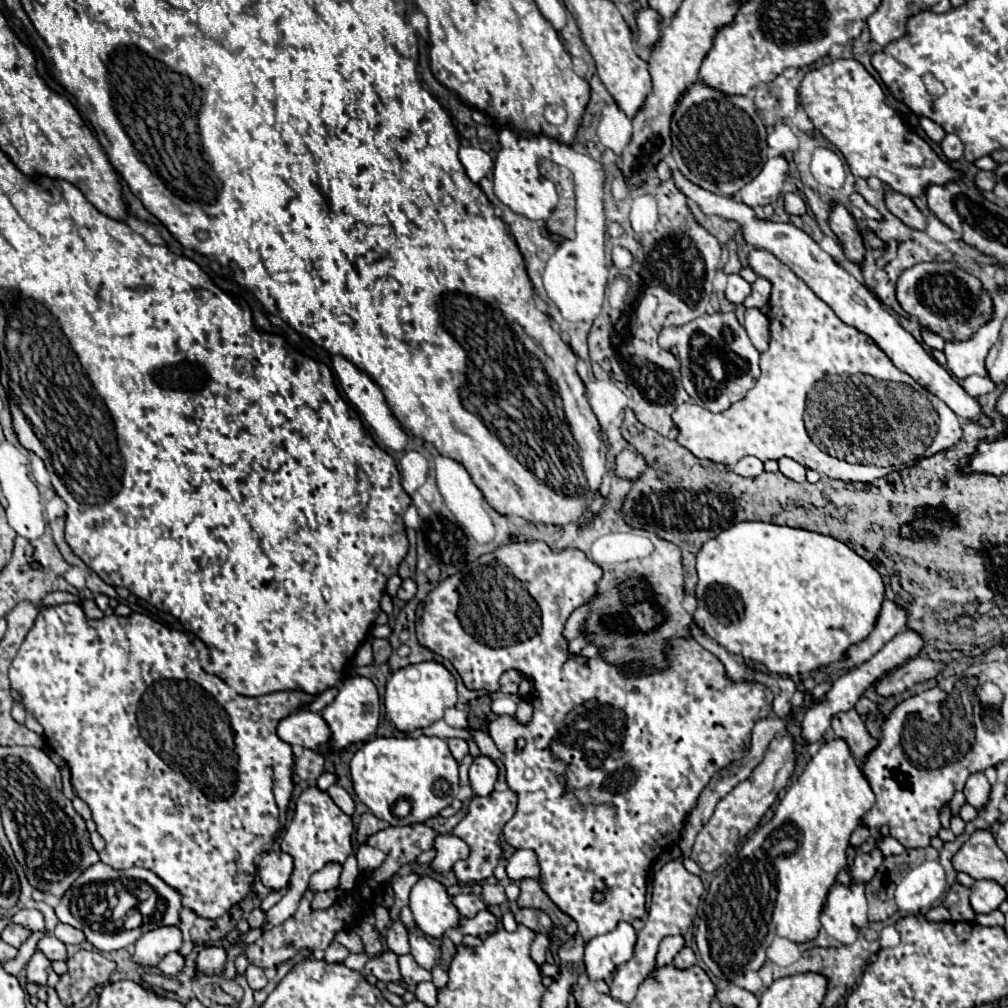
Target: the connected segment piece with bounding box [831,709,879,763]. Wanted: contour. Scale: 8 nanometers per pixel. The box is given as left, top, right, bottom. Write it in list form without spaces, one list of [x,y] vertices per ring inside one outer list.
[[[851,709],[851,711],[847,711],[847,713],[835,715],[831,725],[833,725],[835,735],[847,741],[847,745],[849,745],[851,751],[853,751],[853,755],[855,755],[861,763],[863,763],[863,759],[871,753],[871,747],[875,747],[875,743],[879,743],[877,739],[873,739],[873,737],[867,733],[867,729],[865,729],[865,725],[863,725],[863,721],[859,719],[859,715],[857,715],[855,709]]]

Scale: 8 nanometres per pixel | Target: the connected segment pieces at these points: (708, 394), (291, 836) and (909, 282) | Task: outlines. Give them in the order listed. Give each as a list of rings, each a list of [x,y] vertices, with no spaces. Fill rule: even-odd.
[[[707,313],[683,327],[665,327],[659,345],[681,361],[681,381],[689,397],[713,413],[725,411],[731,403],[745,397],[759,377],[759,351],[749,341],[735,313]]]
[[[309,787],[307,791],[301,793],[301,797],[297,799],[297,807],[295,807],[295,815],[291,819],[291,825],[287,827],[283,841],[281,841],[281,851],[285,851],[293,857],[291,887],[289,887],[287,895],[267,911],[265,923],[261,927],[263,931],[267,931],[267,927],[281,925],[285,919],[289,919],[297,911],[299,899],[303,897],[303,893],[307,889],[307,881],[315,871],[321,871],[327,863],[343,865],[345,859],[349,855],[353,855],[353,843],[351,843],[353,829],[355,829],[353,819],[349,815],[345,815],[331,801],[329,793],[323,793],[317,787]]]
[[[951,261],[919,263],[897,281],[897,301],[909,313],[919,317],[919,323],[943,339],[969,339],[983,323],[991,319],[991,299],[983,291],[981,281]]]

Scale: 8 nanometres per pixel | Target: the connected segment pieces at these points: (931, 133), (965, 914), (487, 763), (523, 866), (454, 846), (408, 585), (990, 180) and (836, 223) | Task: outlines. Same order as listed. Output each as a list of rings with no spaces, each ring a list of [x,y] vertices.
[[[921,117],[921,119],[919,119],[919,125],[921,125],[921,129],[927,133],[929,139],[933,139],[935,143],[941,143],[941,141],[943,141],[945,131],[943,131],[935,121],[931,121],[931,119],[927,119],[927,117]]]
[[[957,881],[951,885],[949,893],[945,895],[943,905],[949,909],[953,921],[973,921],[975,919],[975,911],[971,911],[971,903],[969,903],[969,889]]]
[[[477,755],[469,767],[469,781],[475,795],[489,795],[497,781],[497,765],[487,755]]]
[[[519,849],[507,861],[507,875],[511,881],[521,881],[527,877],[539,877],[539,861],[531,849]]]
[[[437,835],[433,849],[435,849],[435,857],[433,857],[429,869],[439,875],[447,875],[455,861],[467,859],[467,855],[469,855],[467,843],[455,835]]]
[[[405,579],[403,585],[401,585],[399,591],[397,591],[397,597],[399,597],[401,601],[409,601],[409,599],[415,595],[415,591],[417,591],[415,581],[413,581],[413,579]]]
[[[981,171],[977,177],[975,177],[975,183],[979,189],[983,191],[993,191],[995,187],[995,173],[993,171]]]
[[[833,205],[831,215],[829,215],[829,223],[831,223],[831,229],[835,231],[835,235],[839,237],[841,247],[843,247],[843,259],[839,263],[843,265],[843,263],[863,261],[863,255],[865,255],[863,235],[859,231],[859,227],[855,225],[853,217],[849,215],[849,211],[841,205]]]

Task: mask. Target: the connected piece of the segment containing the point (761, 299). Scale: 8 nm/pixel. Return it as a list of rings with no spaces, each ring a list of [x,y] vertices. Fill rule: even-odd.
[[[757,279],[755,283],[751,283],[751,295],[747,295],[743,305],[761,309],[769,299],[769,291],[771,291],[771,283],[767,283],[767,279]]]

